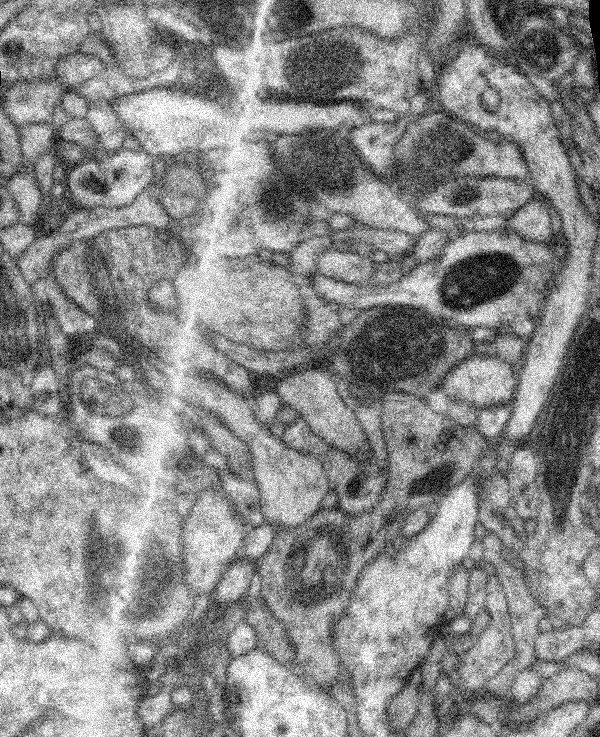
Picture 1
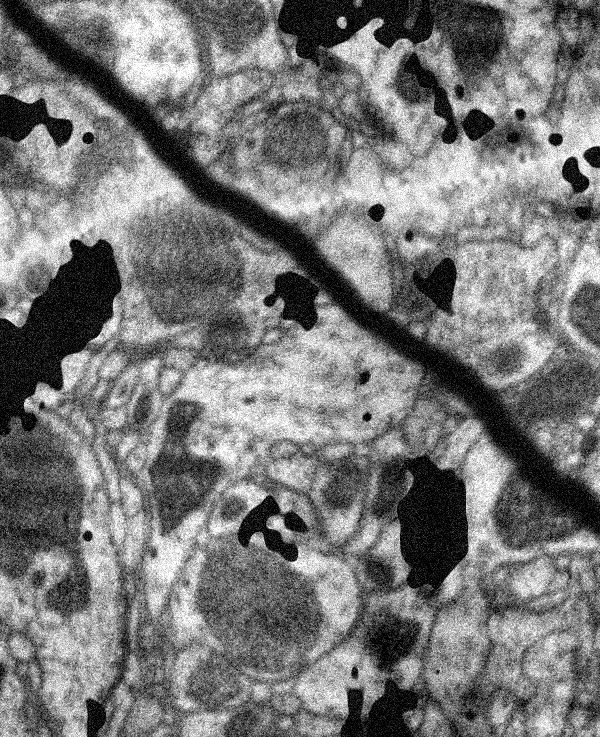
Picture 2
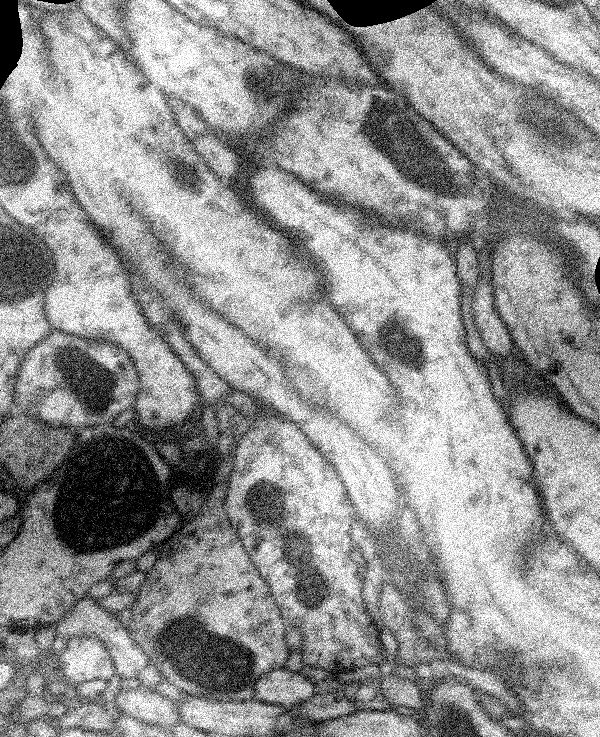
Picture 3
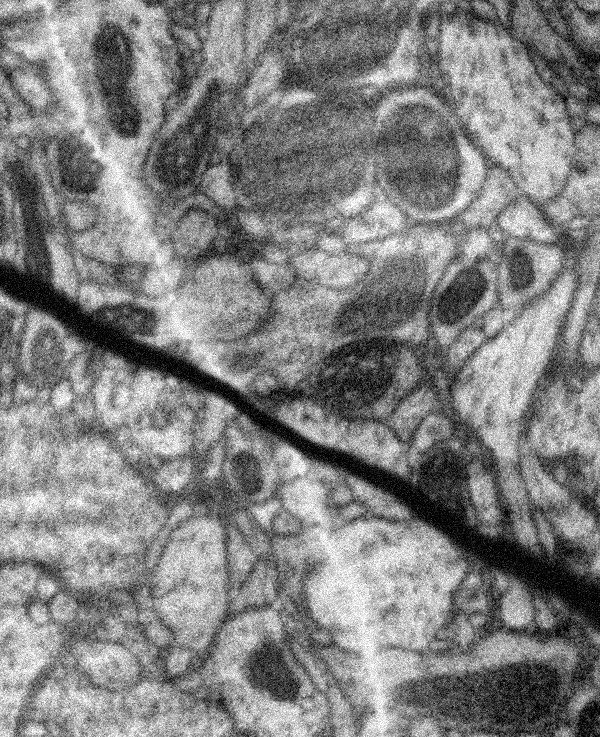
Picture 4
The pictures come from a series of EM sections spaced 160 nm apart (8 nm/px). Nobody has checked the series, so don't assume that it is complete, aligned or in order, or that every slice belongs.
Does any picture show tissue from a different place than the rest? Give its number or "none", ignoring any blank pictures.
3

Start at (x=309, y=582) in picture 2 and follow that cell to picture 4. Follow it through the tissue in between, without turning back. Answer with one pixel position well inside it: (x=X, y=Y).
(x=381, y=583)

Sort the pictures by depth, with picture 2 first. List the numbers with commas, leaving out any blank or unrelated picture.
2, 4, 1

